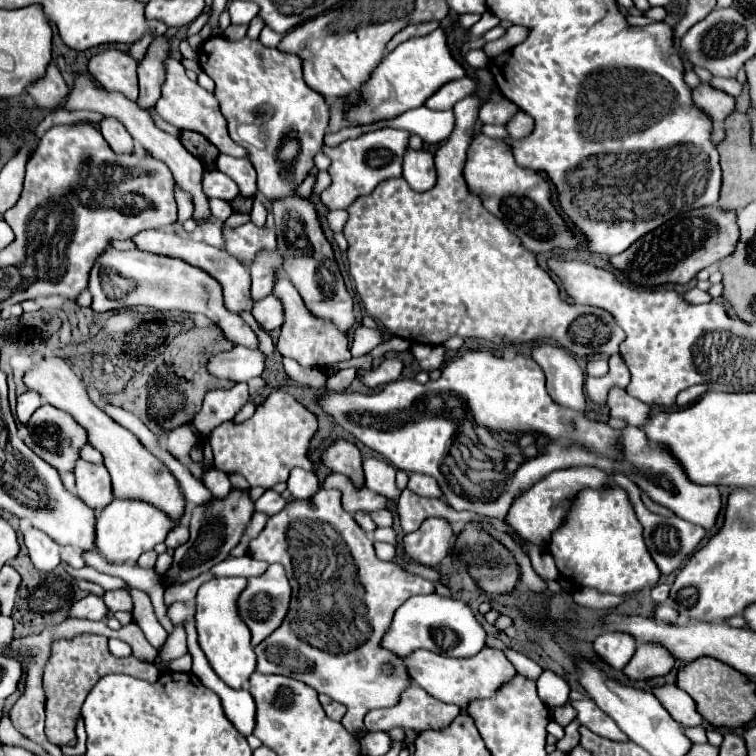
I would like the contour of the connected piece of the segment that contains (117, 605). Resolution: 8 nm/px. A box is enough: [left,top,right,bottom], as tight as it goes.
[105,587,133,613]

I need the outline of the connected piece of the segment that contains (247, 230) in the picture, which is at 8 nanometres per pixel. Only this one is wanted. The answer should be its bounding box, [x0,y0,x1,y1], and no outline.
[221,223,277,267]

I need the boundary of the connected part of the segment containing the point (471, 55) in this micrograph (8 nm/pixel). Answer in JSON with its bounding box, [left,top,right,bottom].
[465,49,487,67]

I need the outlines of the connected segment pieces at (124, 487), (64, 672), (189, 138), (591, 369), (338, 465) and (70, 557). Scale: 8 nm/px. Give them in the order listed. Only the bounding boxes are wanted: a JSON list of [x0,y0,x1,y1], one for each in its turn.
[[23,357,187,523],[43,635,159,745],[179,131,219,169],[587,359,609,377],[323,441,363,487],[61,547,85,569]]

